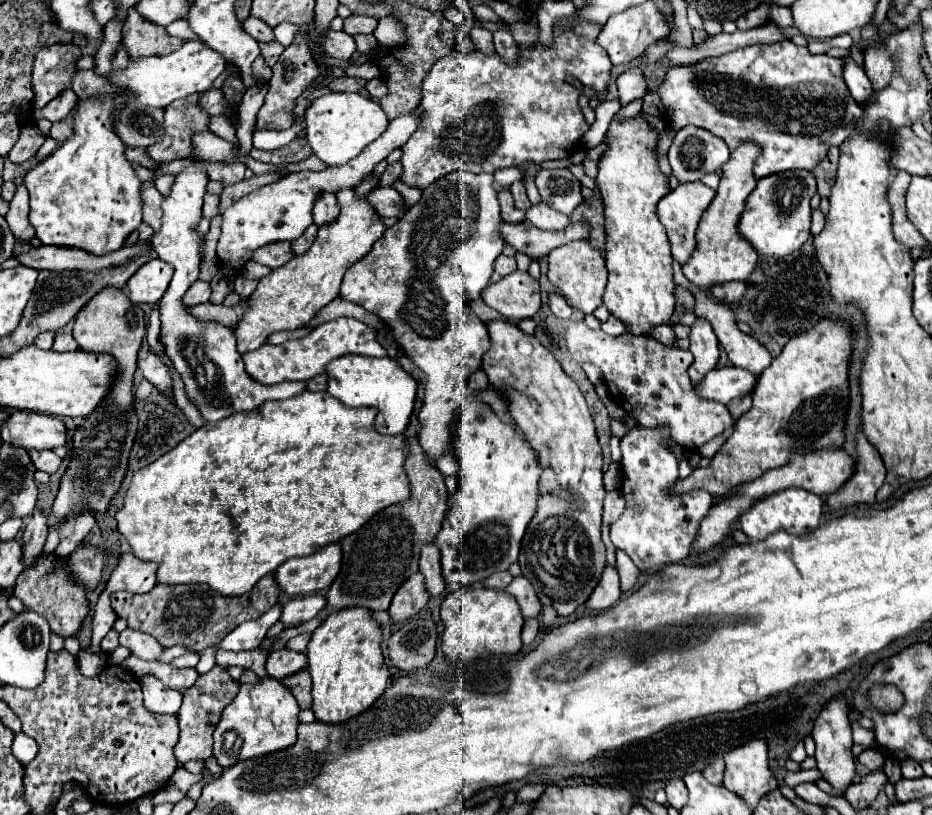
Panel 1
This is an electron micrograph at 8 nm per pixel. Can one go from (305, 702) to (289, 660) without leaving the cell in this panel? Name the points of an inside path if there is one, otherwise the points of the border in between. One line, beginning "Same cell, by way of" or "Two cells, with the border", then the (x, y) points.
Two cells, with the border (282, 680), (284, 680), (288, 675), (293, 675), (294, 673), (297, 673), (298, 671), (307, 668)

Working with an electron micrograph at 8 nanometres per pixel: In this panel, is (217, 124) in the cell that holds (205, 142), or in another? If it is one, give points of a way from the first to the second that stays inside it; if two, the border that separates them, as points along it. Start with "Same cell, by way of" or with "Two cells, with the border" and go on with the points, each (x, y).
Two cells, with the border (211, 131), (212, 133), (215, 133), (215, 135), (221, 137), (221, 139), (224, 139), (225, 141), (228, 141), (229, 143), (237, 147)

